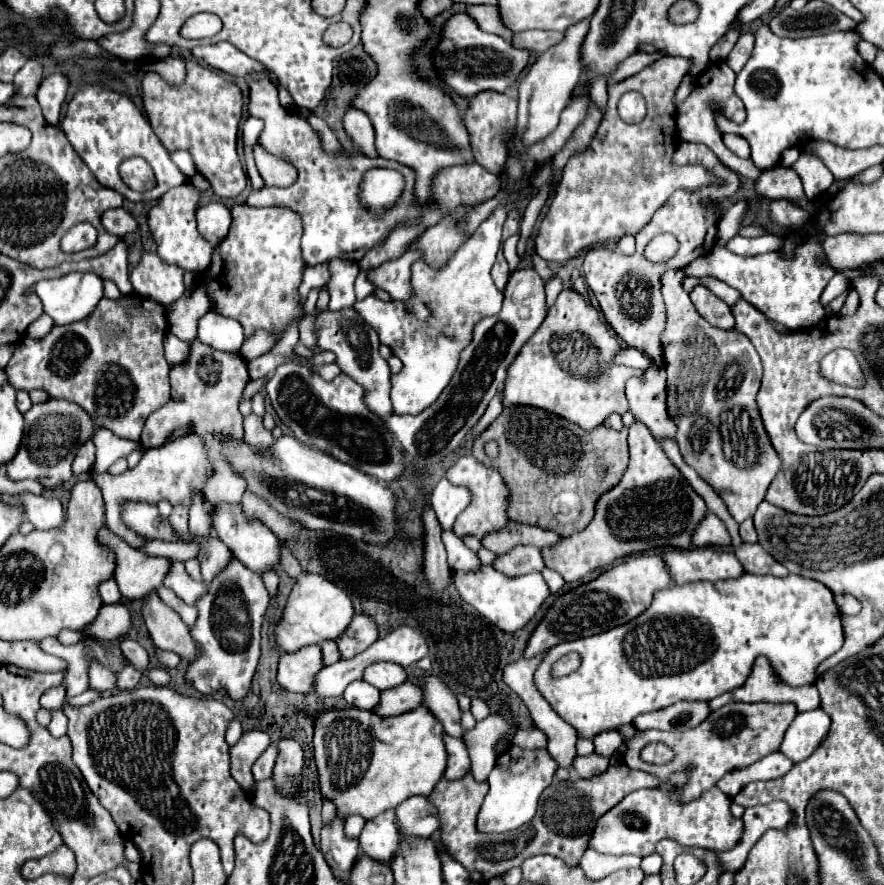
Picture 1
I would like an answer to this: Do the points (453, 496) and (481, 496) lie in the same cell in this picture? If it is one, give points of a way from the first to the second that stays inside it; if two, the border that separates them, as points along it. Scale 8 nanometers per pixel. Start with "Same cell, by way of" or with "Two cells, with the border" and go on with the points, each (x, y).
Two cells, with the border (446, 478), (452, 482), (452, 485), (464, 486), (466, 489), (471, 490), (471, 504), (459, 516)

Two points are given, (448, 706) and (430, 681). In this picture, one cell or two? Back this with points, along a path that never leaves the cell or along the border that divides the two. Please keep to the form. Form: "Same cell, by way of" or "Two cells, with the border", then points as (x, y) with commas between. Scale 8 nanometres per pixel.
Same cell, by way of (436, 694)

